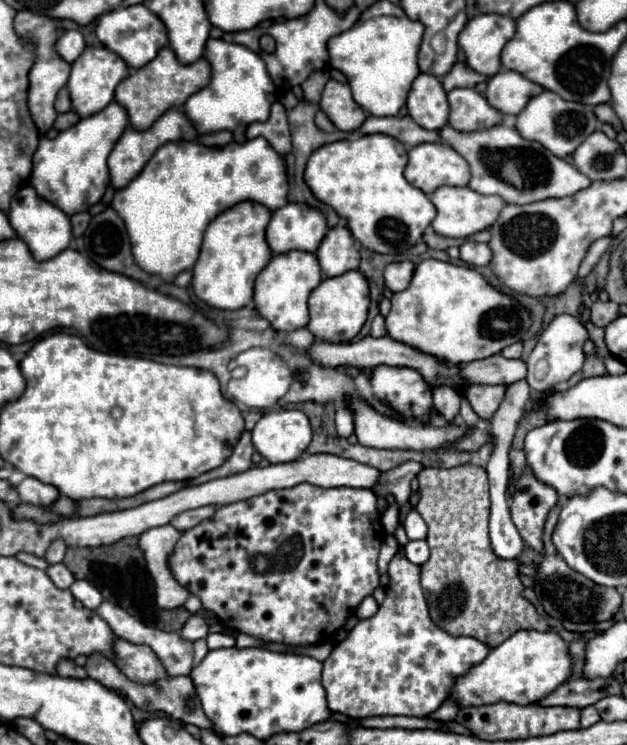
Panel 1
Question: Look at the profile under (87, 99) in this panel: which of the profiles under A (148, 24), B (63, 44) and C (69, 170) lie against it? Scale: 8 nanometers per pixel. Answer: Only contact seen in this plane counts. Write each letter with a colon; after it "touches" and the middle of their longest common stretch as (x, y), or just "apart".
A: touches (117, 54)
B: touches (80, 53)
C: touches (98, 111)

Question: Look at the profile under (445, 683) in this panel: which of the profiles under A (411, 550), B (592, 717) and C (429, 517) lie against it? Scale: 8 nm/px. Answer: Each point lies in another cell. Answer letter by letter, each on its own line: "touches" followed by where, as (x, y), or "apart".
A: touches (408, 559)
B: apart
C: touches (440, 625)

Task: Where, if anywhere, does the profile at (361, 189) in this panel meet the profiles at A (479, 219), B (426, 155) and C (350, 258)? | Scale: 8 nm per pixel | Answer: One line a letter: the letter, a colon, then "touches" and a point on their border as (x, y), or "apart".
A: touches (435, 211)
B: touches (409, 181)
C: touches (350, 232)

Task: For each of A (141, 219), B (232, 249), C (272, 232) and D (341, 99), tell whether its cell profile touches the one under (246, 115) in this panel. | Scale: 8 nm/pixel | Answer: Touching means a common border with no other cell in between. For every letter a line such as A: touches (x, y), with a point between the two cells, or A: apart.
A: touches (239, 142)
B: apart
C: apart
D: apart

